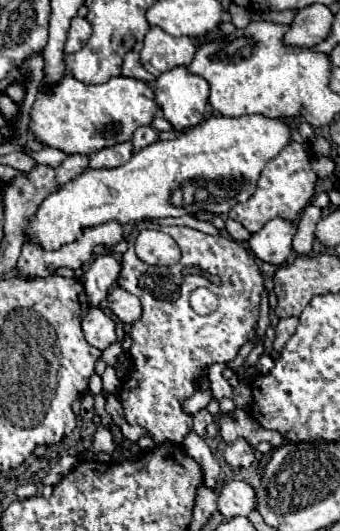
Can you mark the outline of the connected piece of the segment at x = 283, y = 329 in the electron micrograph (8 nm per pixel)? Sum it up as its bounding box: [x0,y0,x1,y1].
[271,318,299,358]

